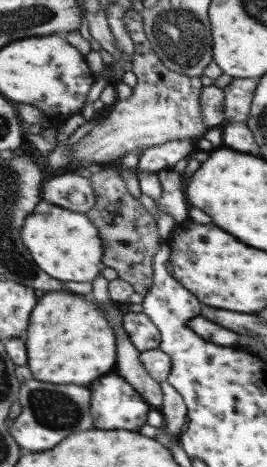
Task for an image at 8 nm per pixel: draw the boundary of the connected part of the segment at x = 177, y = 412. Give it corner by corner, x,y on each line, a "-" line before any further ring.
161,381
160,391
162,392
162,403
157,411
161,414
164,432
159,432
155,441
161,443
169,450
172,440
177,440
181,433
182,425
185,424
186,408
183,399
175,392
167,381

